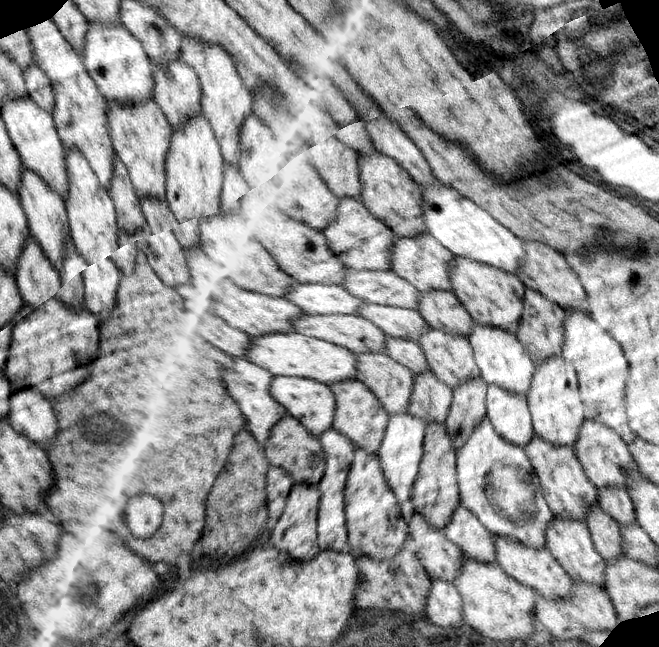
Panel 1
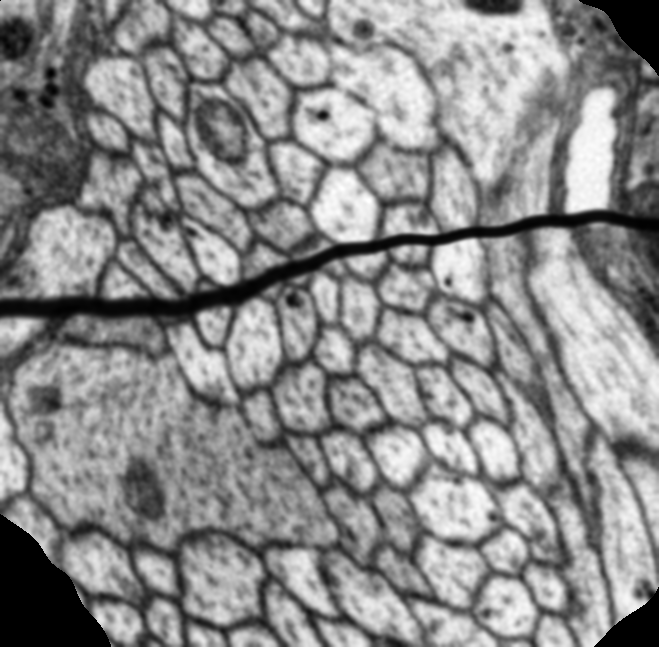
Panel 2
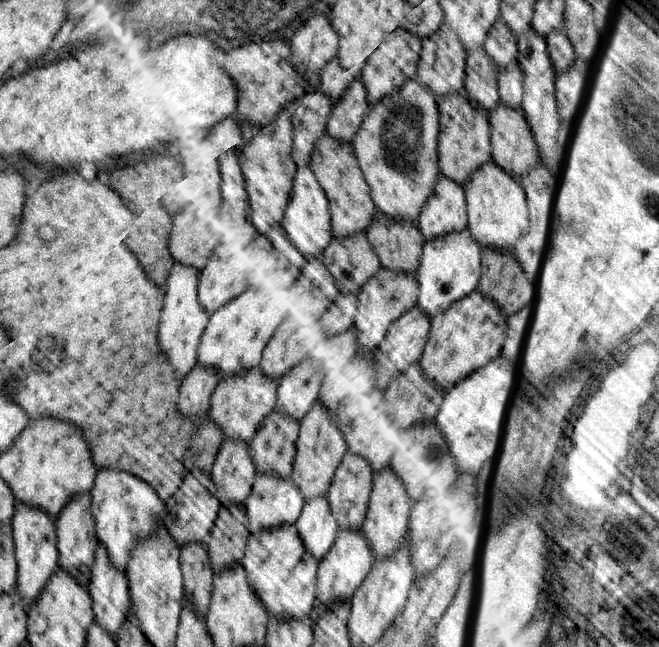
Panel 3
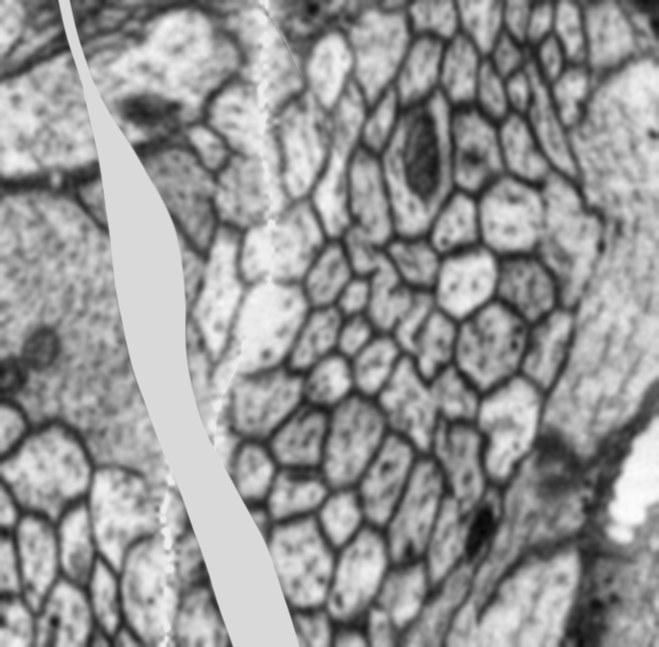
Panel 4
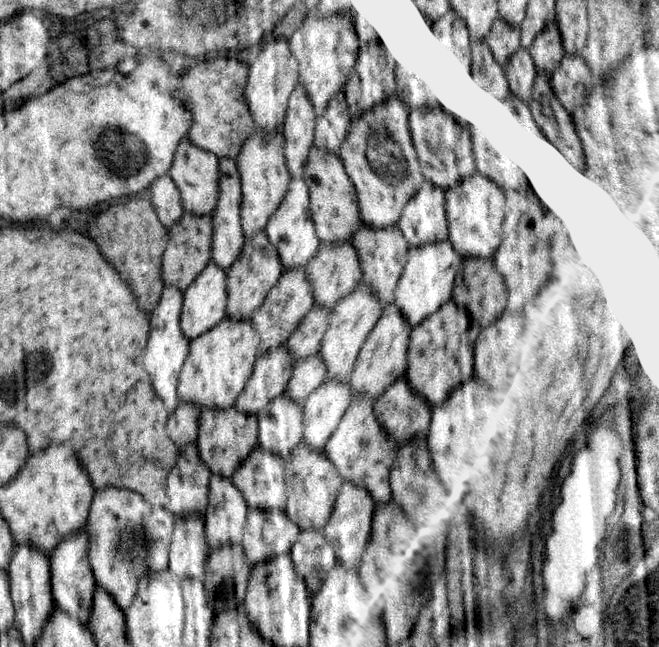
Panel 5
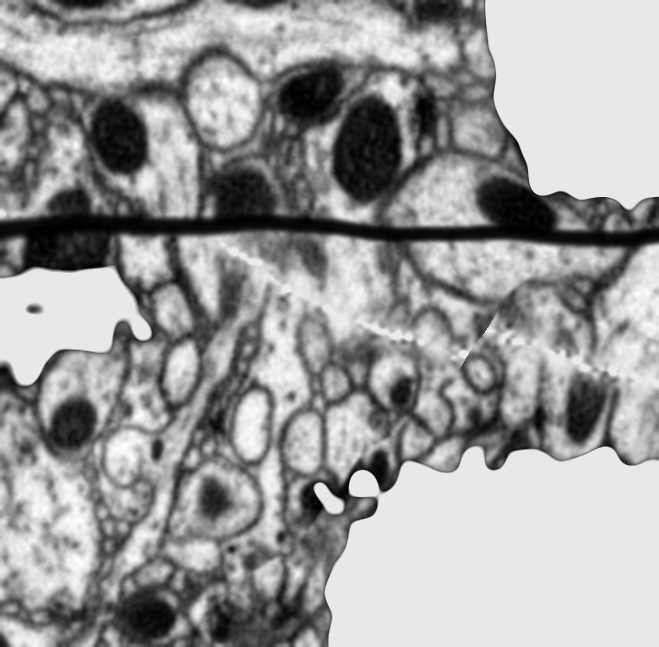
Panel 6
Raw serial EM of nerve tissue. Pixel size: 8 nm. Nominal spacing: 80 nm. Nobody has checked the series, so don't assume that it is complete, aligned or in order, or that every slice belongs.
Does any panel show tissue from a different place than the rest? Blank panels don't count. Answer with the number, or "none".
6

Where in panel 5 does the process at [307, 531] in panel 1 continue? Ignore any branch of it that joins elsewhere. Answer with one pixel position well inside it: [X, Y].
[194, 174]

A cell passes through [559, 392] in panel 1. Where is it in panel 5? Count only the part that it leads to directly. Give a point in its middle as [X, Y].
[474, 210]

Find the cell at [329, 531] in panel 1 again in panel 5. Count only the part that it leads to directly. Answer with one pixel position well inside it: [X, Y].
[227, 238]

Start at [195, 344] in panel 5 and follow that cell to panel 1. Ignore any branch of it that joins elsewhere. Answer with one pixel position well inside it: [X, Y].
[291, 353]

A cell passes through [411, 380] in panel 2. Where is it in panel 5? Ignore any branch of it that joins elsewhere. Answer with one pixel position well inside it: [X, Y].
[313, 486]

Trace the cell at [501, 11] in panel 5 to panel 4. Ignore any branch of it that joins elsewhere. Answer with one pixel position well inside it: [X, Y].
[516, 11]

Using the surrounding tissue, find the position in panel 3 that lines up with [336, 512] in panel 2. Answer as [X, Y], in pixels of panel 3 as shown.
[187, 478]

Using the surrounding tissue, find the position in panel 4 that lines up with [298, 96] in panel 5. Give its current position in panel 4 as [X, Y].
[351, 100]

